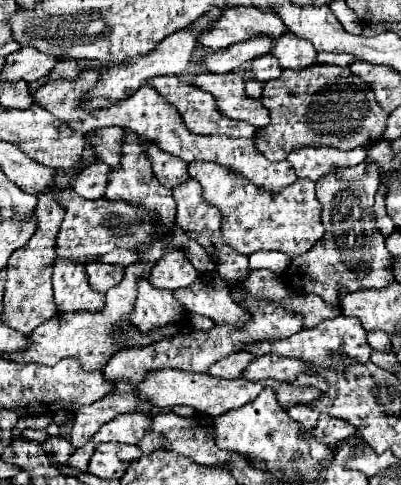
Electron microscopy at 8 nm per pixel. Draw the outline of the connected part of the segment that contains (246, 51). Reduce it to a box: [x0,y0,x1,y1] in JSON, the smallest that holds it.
[203,36,273,72]

